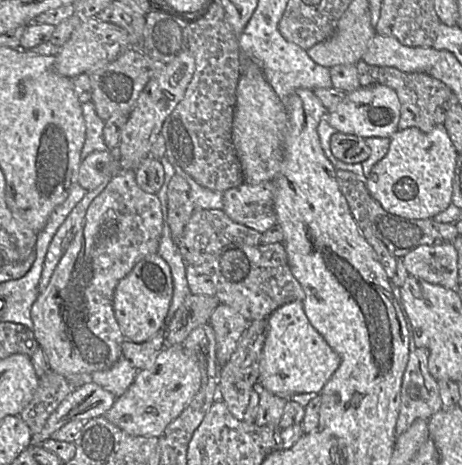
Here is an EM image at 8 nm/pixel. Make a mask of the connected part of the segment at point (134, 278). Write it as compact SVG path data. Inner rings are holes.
M158 253L148 255L117 284L113 309L125 340L142 343L166 326L166 315L173 296L173 280L167 262Z

